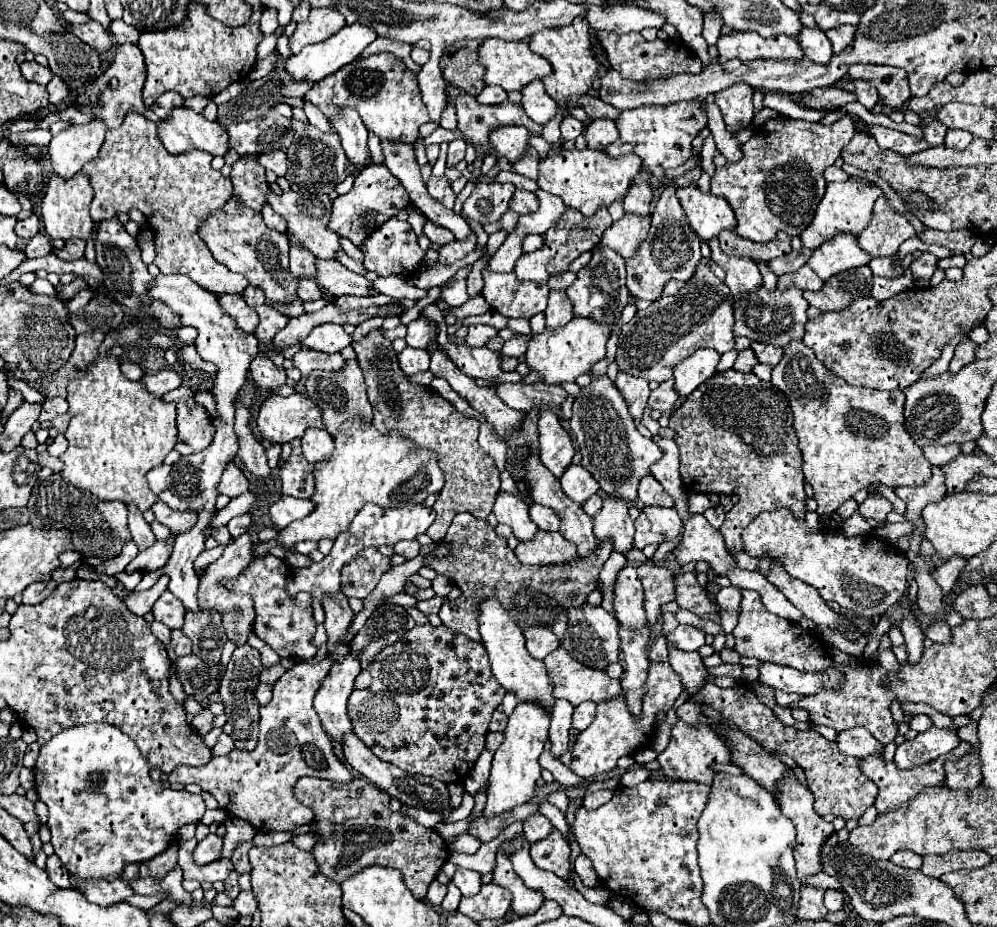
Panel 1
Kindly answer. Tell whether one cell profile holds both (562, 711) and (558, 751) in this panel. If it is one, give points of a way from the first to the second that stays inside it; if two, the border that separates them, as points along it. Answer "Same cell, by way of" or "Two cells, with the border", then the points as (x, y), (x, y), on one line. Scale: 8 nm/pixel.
Same cell, by way of (554, 734)

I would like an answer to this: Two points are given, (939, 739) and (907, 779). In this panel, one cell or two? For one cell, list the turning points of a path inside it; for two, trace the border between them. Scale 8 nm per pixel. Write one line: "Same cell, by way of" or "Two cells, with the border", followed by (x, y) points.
Two cells, with the border (895, 764), (901, 770), (910, 770), (924, 766), (929, 764), (929, 762), (937, 761), (937, 758), (944, 757), (945, 754), (957, 749), (958, 745)

